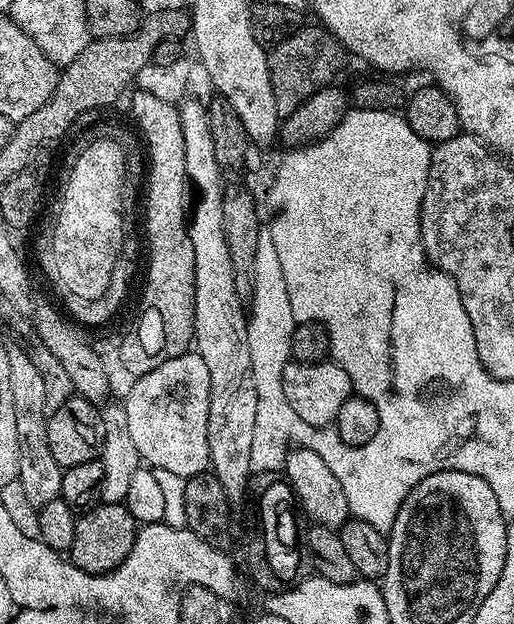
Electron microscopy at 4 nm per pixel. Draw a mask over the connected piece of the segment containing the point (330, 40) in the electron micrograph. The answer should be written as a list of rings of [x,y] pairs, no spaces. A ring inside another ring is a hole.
[[[321,25],[314,27],[299,26],[284,41],[275,43],[269,48],[270,80],[272,93],[276,97],[276,109],[279,116],[285,117],[296,113],[308,97],[312,97],[320,89],[331,86],[338,75],[338,70],[348,60],[348,52],[340,40],[331,31]]]

